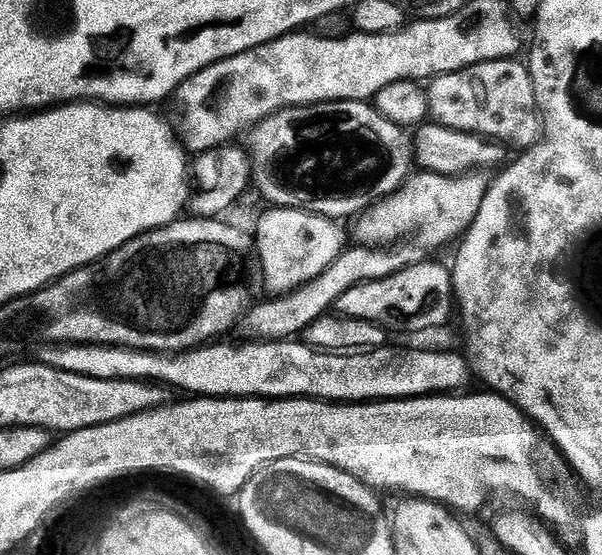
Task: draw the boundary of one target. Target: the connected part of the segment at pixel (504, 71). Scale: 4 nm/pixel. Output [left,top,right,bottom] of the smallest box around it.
[429,61,542,147]

